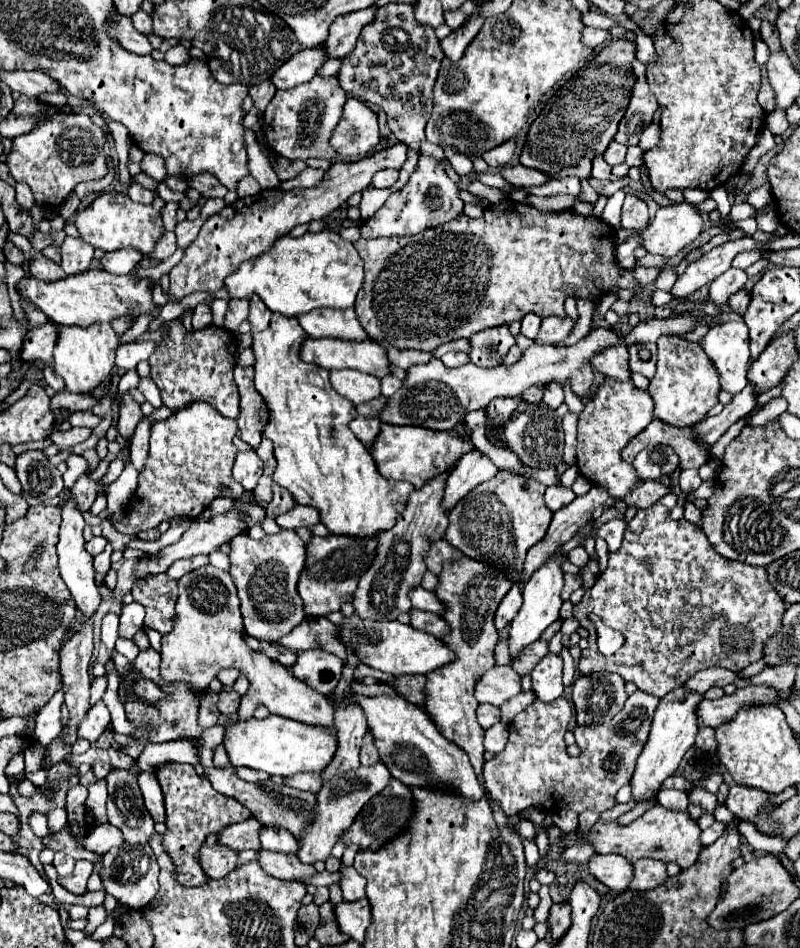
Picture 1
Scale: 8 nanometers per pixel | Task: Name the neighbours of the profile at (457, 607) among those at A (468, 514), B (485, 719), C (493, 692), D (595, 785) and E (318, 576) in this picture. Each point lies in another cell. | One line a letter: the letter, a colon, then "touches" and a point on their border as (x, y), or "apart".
A: touches (491, 565)
B: touches (477, 719)
C: touches (477, 681)
D: touches (482, 774)
E: apart

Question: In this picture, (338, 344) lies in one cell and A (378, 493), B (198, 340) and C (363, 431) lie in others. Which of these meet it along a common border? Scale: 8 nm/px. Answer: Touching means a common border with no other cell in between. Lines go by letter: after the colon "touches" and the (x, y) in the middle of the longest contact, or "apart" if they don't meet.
A: touches (306, 361)
B: apart
C: apart

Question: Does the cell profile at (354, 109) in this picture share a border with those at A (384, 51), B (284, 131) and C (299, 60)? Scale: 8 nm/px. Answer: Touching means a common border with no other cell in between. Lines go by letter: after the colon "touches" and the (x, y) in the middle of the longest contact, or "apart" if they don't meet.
A: touches (360, 100)
B: touches (335, 126)
C: apart

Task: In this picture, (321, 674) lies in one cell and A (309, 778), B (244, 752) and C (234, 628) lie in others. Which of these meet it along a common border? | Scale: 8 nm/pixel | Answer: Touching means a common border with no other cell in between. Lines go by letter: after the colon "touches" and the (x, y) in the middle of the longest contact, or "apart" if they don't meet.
A: apart
B: apart
C: touches (307, 684)

